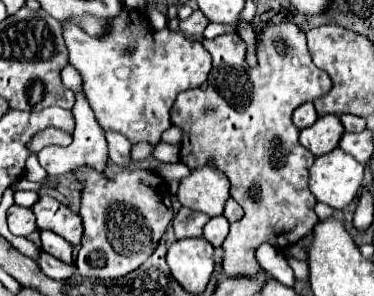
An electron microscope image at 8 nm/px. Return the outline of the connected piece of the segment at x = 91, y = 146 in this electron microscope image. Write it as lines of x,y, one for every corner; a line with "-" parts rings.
67,64
67,66
61,70
61,78
63,78
63,84
65,84
67,88
71,88
71,90
75,92
75,98
77,98
77,102
75,102
75,106
73,106
73,110
71,110
73,116
75,116
73,142
71,142
69,146
65,146
65,148
63,148
63,146
45,146
45,148
37,154
37,158
39,158
41,166
47,170
49,176
67,174
67,172
73,172
73,170
83,168
83,166
89,166
89,168
97,170
99,174
105,174
105,172
107,172
107,162
109,162
109,148
107,148
107,140
105,140
103,128
95,122
93,110
89,108
85,96
83,96
81,90
79,90
79,84
81,84
79,80
81,80
81,76
79,76
79,72
77,72
71,64

